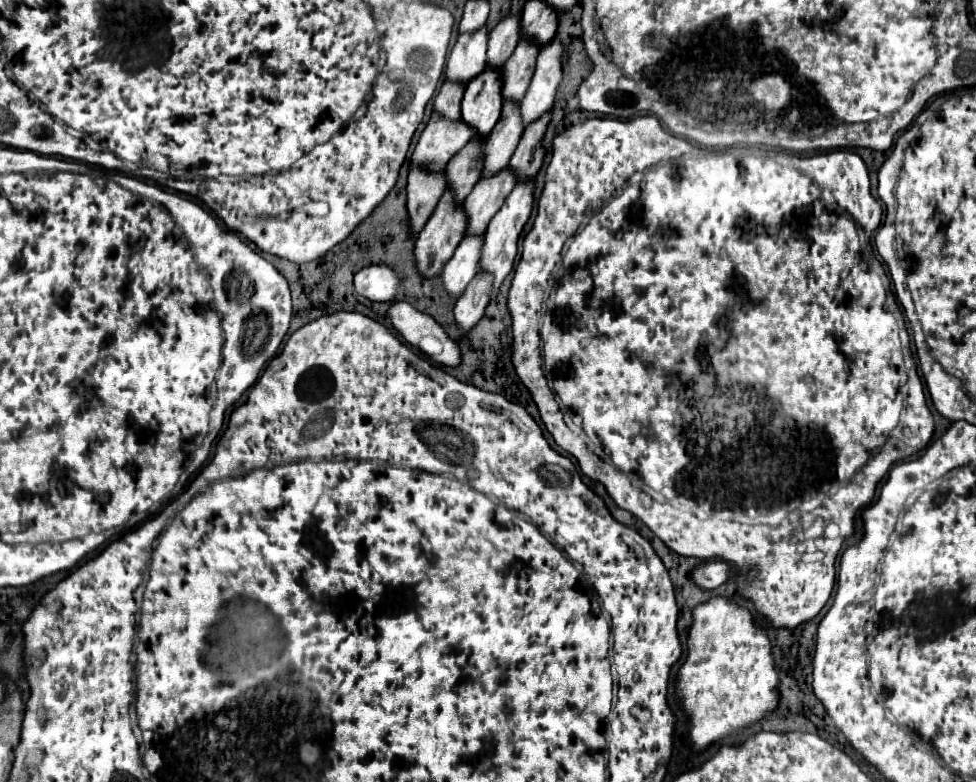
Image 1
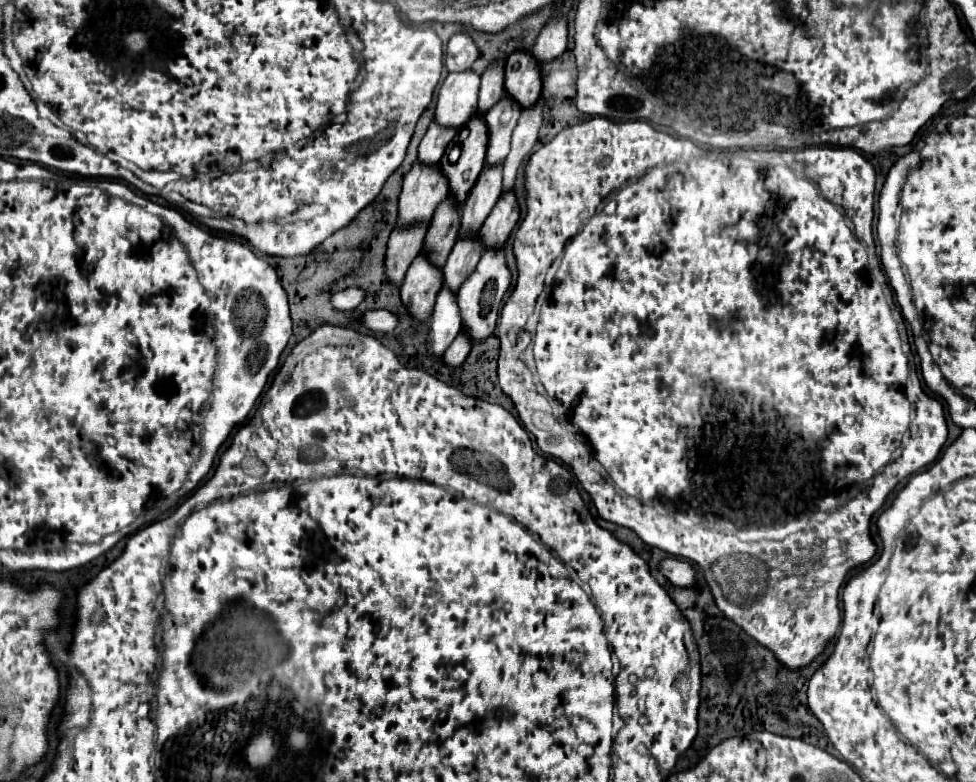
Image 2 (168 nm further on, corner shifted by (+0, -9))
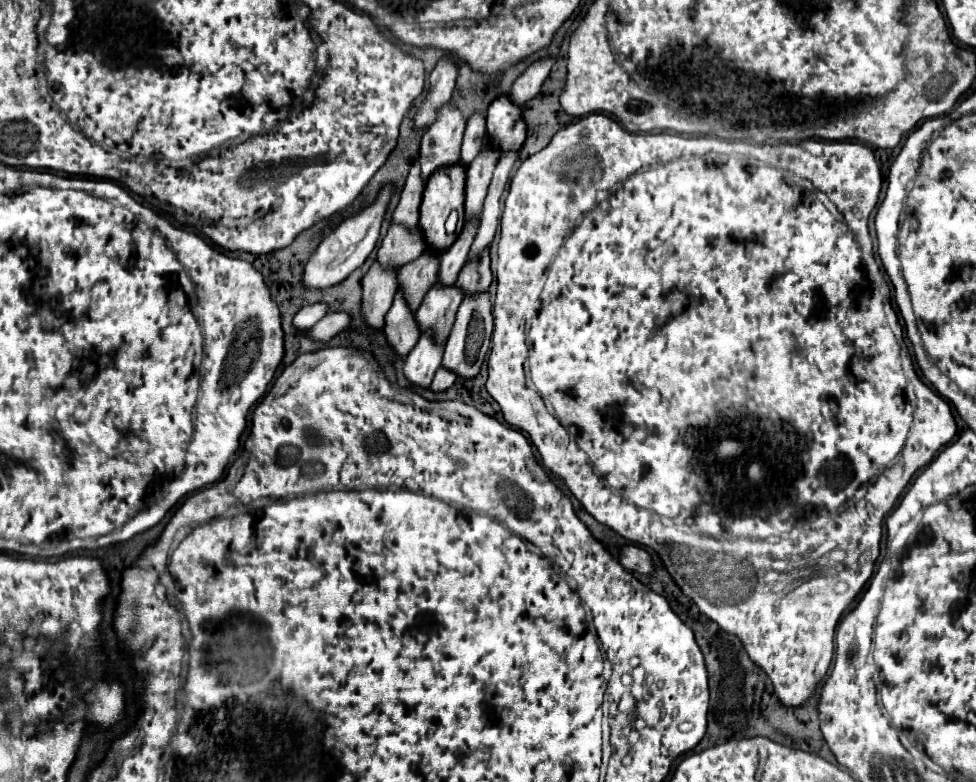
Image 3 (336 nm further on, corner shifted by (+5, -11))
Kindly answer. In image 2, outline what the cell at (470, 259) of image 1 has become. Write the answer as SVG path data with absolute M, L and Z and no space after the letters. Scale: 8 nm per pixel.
M447 286L437 294L437 302L431 316L431 344L429 350L435 356L441 356L453 338L461 330L461 308L457 304L457 296Z

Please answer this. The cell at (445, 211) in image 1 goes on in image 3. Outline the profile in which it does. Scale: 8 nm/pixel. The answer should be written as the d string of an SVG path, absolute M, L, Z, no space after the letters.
M400 292L394 296L394 304L392 304L390 312L386 314L384 334L386 334L388 344L394 348L394 352L402 358L410 354L410 350L416 346L416 342L420 338L416 318L410 312L406 300L402 300Z

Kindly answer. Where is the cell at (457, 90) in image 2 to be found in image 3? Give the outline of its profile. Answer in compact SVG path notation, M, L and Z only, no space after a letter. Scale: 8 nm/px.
M446 104L440 110L440 116L428 132L422 136L420 146L420 168L424 182L440 168L454 166L460 160L460 140L466 128L466 120L452 106Z

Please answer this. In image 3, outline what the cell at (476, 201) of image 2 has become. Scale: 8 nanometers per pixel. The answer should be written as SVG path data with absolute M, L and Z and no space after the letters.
M472 220L472 224L466 224L456 244L452 244L452 248L448 248L444 256L440 256L440 270L438 270L440 286L452 286L456 282L456 276L466 262L468 248L472 246L472 236L476 236L476 228L478 228L478 220Z

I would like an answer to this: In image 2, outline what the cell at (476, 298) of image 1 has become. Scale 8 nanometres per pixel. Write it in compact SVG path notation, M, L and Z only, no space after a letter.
M463 328L463 330L457 334L457 338L451 342L451 346L445 350L445 354L443 354L443 360L445 360L449 366L457 368L457 366L461 366L461 364L465 362L465 358L469 356L469 352L471 352L471 346L473 346L473 342L469 340L469 334L467 334L467 330Z

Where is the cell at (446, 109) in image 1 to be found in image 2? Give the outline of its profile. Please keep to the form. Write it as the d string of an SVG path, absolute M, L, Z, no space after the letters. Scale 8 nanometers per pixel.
M433 120L419 144L419 160L423 164L437 164L445 154L447 144L455 138L455 134L455 128L445 128Z

